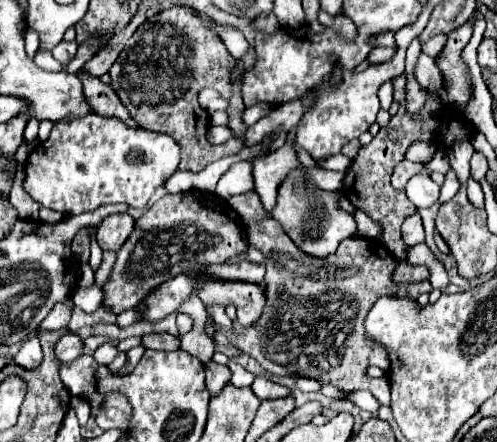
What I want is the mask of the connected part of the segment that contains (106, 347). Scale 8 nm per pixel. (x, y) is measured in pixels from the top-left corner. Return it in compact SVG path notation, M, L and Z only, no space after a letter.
M102 344L102 346L94 352L94 358L96 358L100 364L110 364L110 362L116 358L116 354L118 354L116 346L112 346L112 344Z

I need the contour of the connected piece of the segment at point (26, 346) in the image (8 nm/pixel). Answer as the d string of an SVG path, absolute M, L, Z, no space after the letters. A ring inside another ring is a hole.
M36 336L28 338L22 344L20 352L14 356L14 362L18 362L26 370L34 370L34 368L38 368L42 364L42 348L40 348L40 342L38 342Z

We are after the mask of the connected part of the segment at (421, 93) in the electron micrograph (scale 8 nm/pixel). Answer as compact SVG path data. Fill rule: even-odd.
M406 72L406 76L408 76L408 94L406 94L408 96L408 112L416 114L426 102L426 90L414 80L412 72Z

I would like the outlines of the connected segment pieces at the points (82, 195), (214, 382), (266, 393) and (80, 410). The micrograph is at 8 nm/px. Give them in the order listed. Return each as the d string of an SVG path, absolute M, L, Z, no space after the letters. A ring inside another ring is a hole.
M90 114L80 120L64 120L54 124L52 134L46 142L38 144L26 160L26 192L42 206L62 212L64 216L90 212L102 204L122 202L130 208L146 208L156 188L164 186L166 180L178 170L180 146L166 134L154 134L144 128L126 128L116 118L102 118Z
M208 362L204 366L204 372L206 372L206 388L210 394L218 394L220 388L230 380L230 370L214 362Z
M258 376L258 378L254 380L252 390L254 390L254 394L256 394L260 400L290 396L290 388L280 386L280 384L276 384L276 382L270 382L270 380L268 380L268 378L264 378L264 376Z
M72 398L70 406L76 410L76 416L80 420L80 426L84 426L86 420L90 418L90 404L84 398Z

